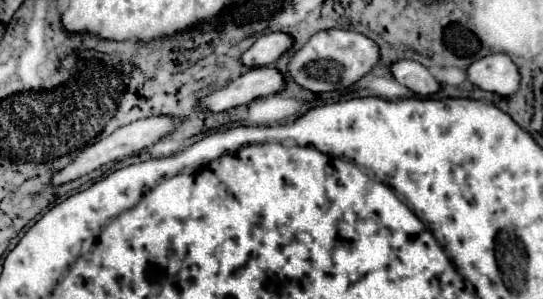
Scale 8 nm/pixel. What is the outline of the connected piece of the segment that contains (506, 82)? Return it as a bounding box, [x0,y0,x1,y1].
[468,53,520,97]

